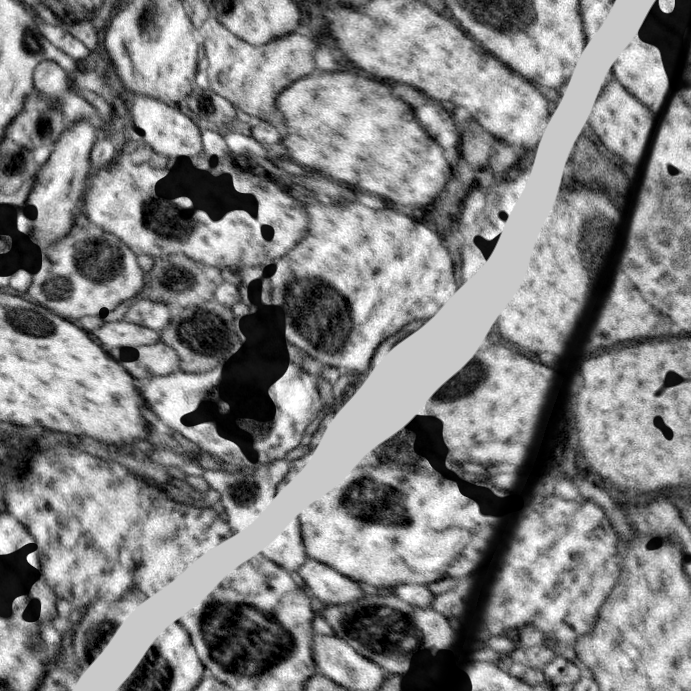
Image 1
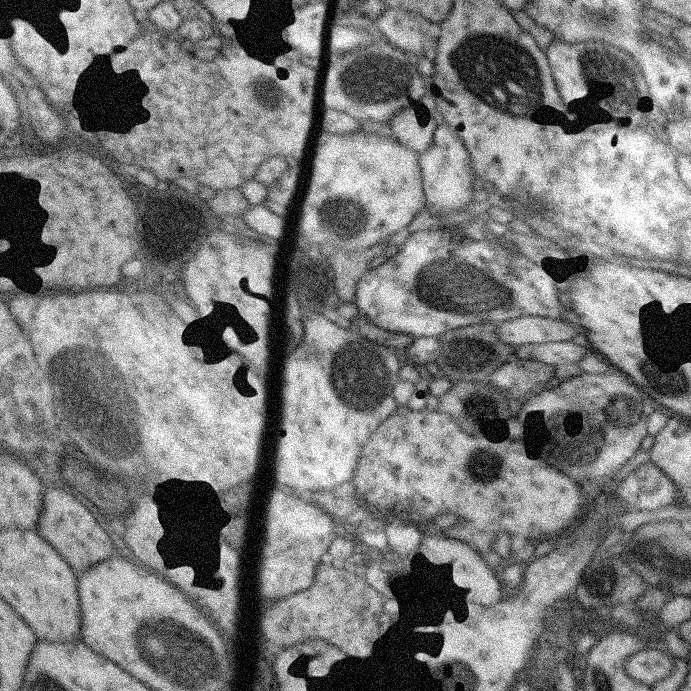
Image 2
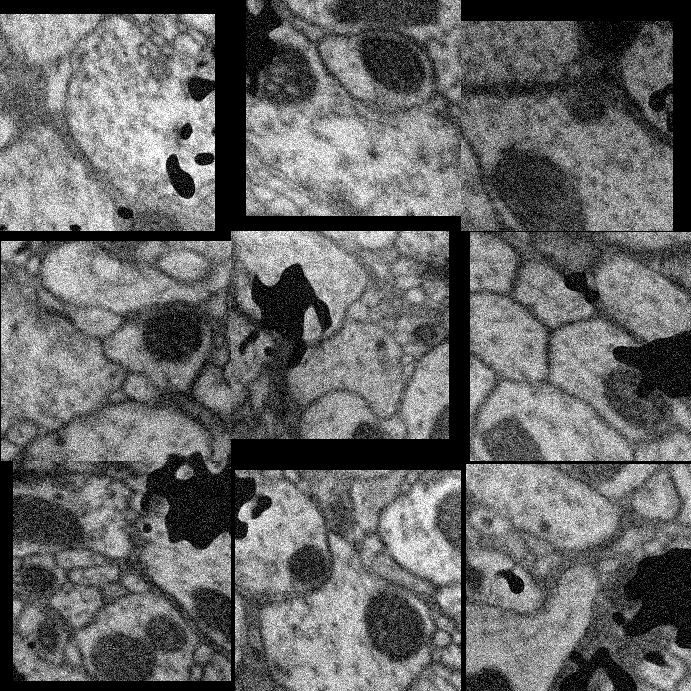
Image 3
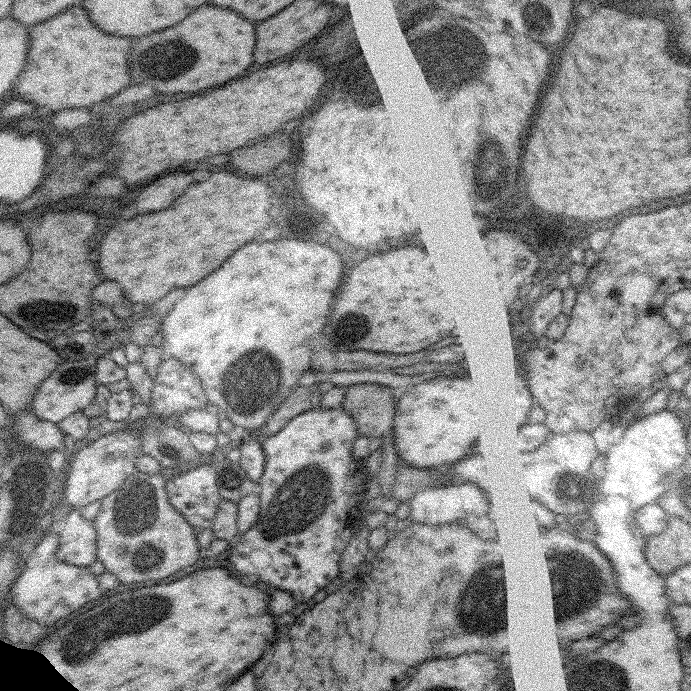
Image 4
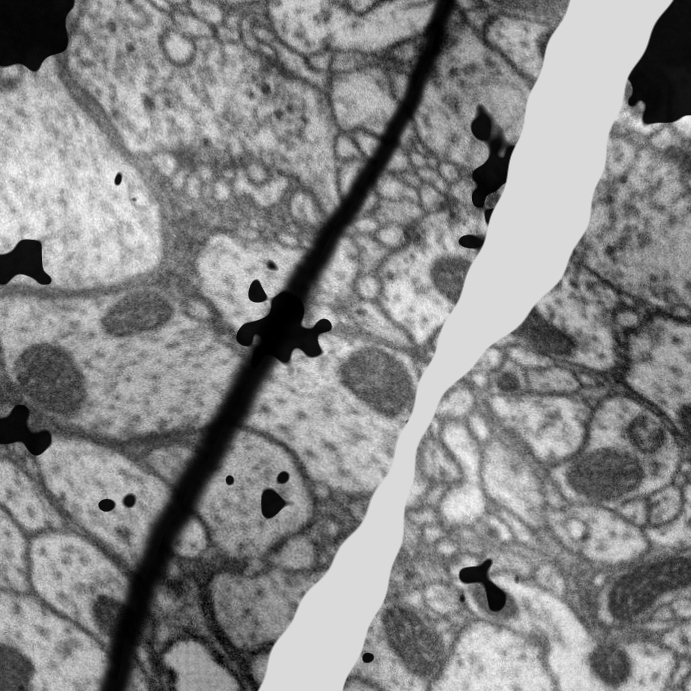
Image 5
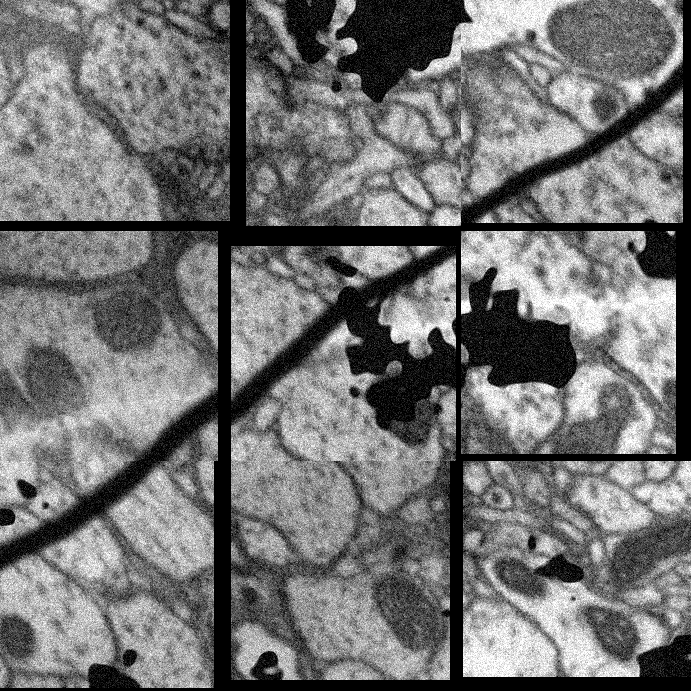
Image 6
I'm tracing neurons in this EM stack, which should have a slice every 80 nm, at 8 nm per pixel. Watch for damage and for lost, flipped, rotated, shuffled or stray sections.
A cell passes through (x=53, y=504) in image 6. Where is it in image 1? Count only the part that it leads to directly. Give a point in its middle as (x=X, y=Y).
(x=624, y=125)

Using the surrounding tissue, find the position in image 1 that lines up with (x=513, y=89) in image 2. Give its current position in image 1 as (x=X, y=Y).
(x=227, y=623)

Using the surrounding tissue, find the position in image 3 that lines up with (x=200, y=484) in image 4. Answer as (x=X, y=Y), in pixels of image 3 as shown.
(x=62, y=606)

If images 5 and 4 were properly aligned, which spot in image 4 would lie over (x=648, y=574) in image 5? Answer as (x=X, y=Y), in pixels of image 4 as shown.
(x=33, y=505)

